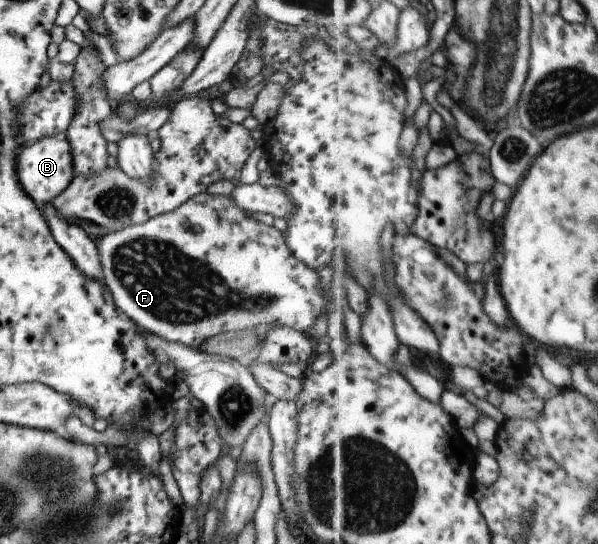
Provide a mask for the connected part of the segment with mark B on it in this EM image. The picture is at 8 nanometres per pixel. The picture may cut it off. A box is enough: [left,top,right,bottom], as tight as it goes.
[16,132,73,204]

